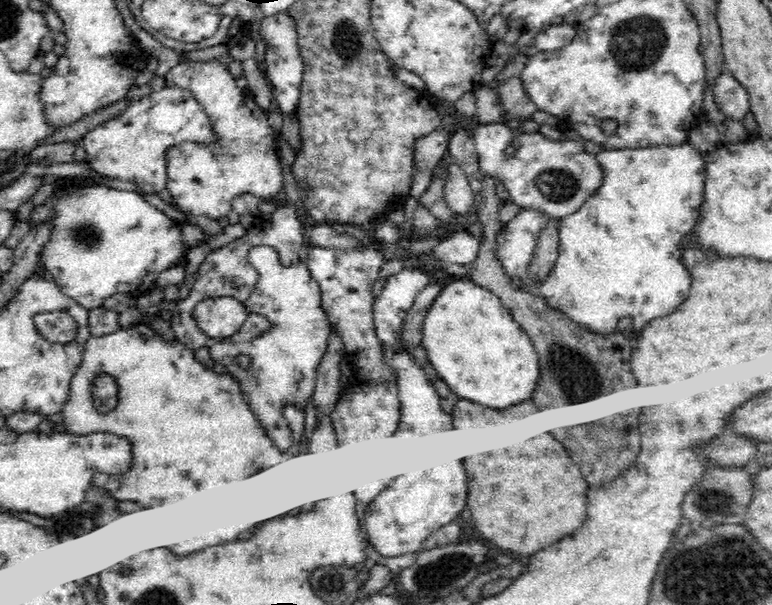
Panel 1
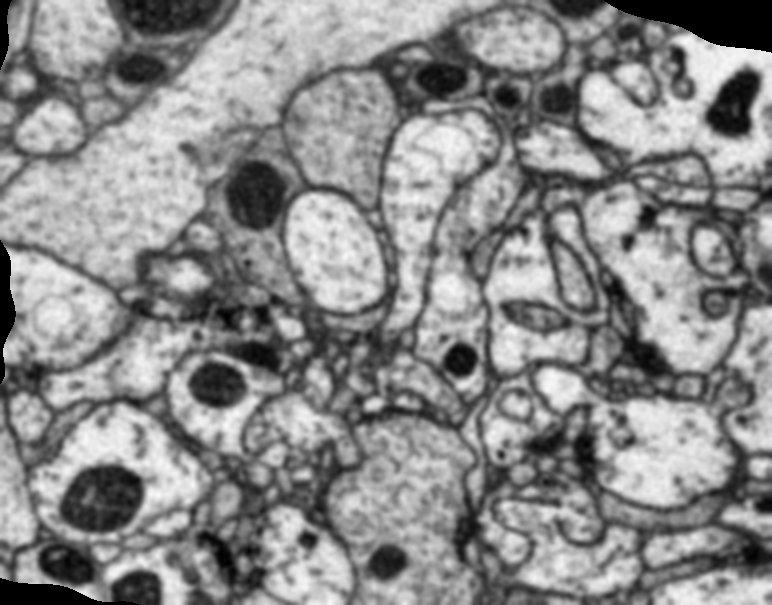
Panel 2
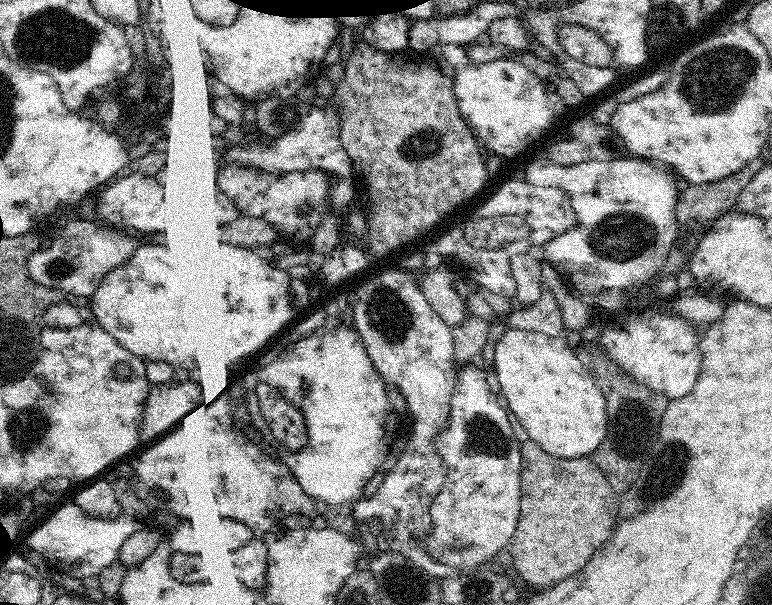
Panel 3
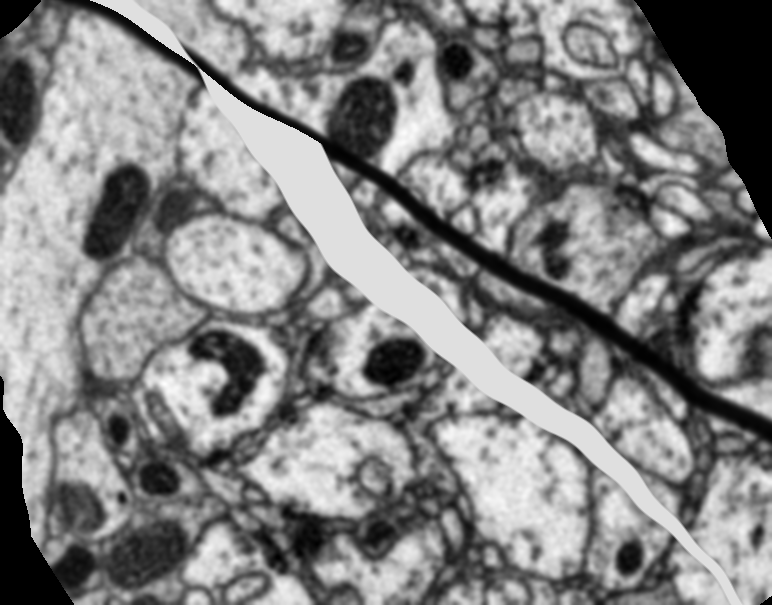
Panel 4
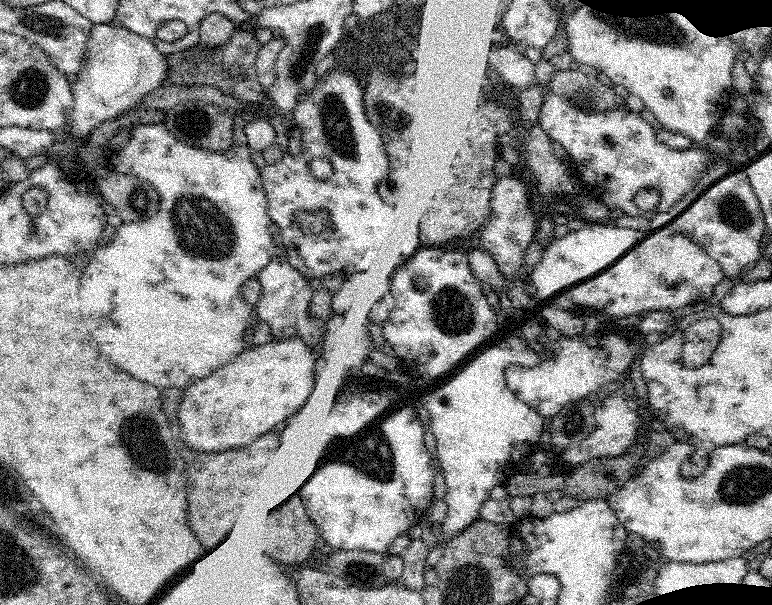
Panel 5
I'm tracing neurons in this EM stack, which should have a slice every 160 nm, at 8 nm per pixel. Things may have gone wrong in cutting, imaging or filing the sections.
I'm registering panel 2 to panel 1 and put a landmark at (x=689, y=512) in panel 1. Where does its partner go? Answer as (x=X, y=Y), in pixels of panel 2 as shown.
(x=189, y=72)

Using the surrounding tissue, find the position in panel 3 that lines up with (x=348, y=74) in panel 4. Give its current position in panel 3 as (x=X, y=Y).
(x=666, y=242)

